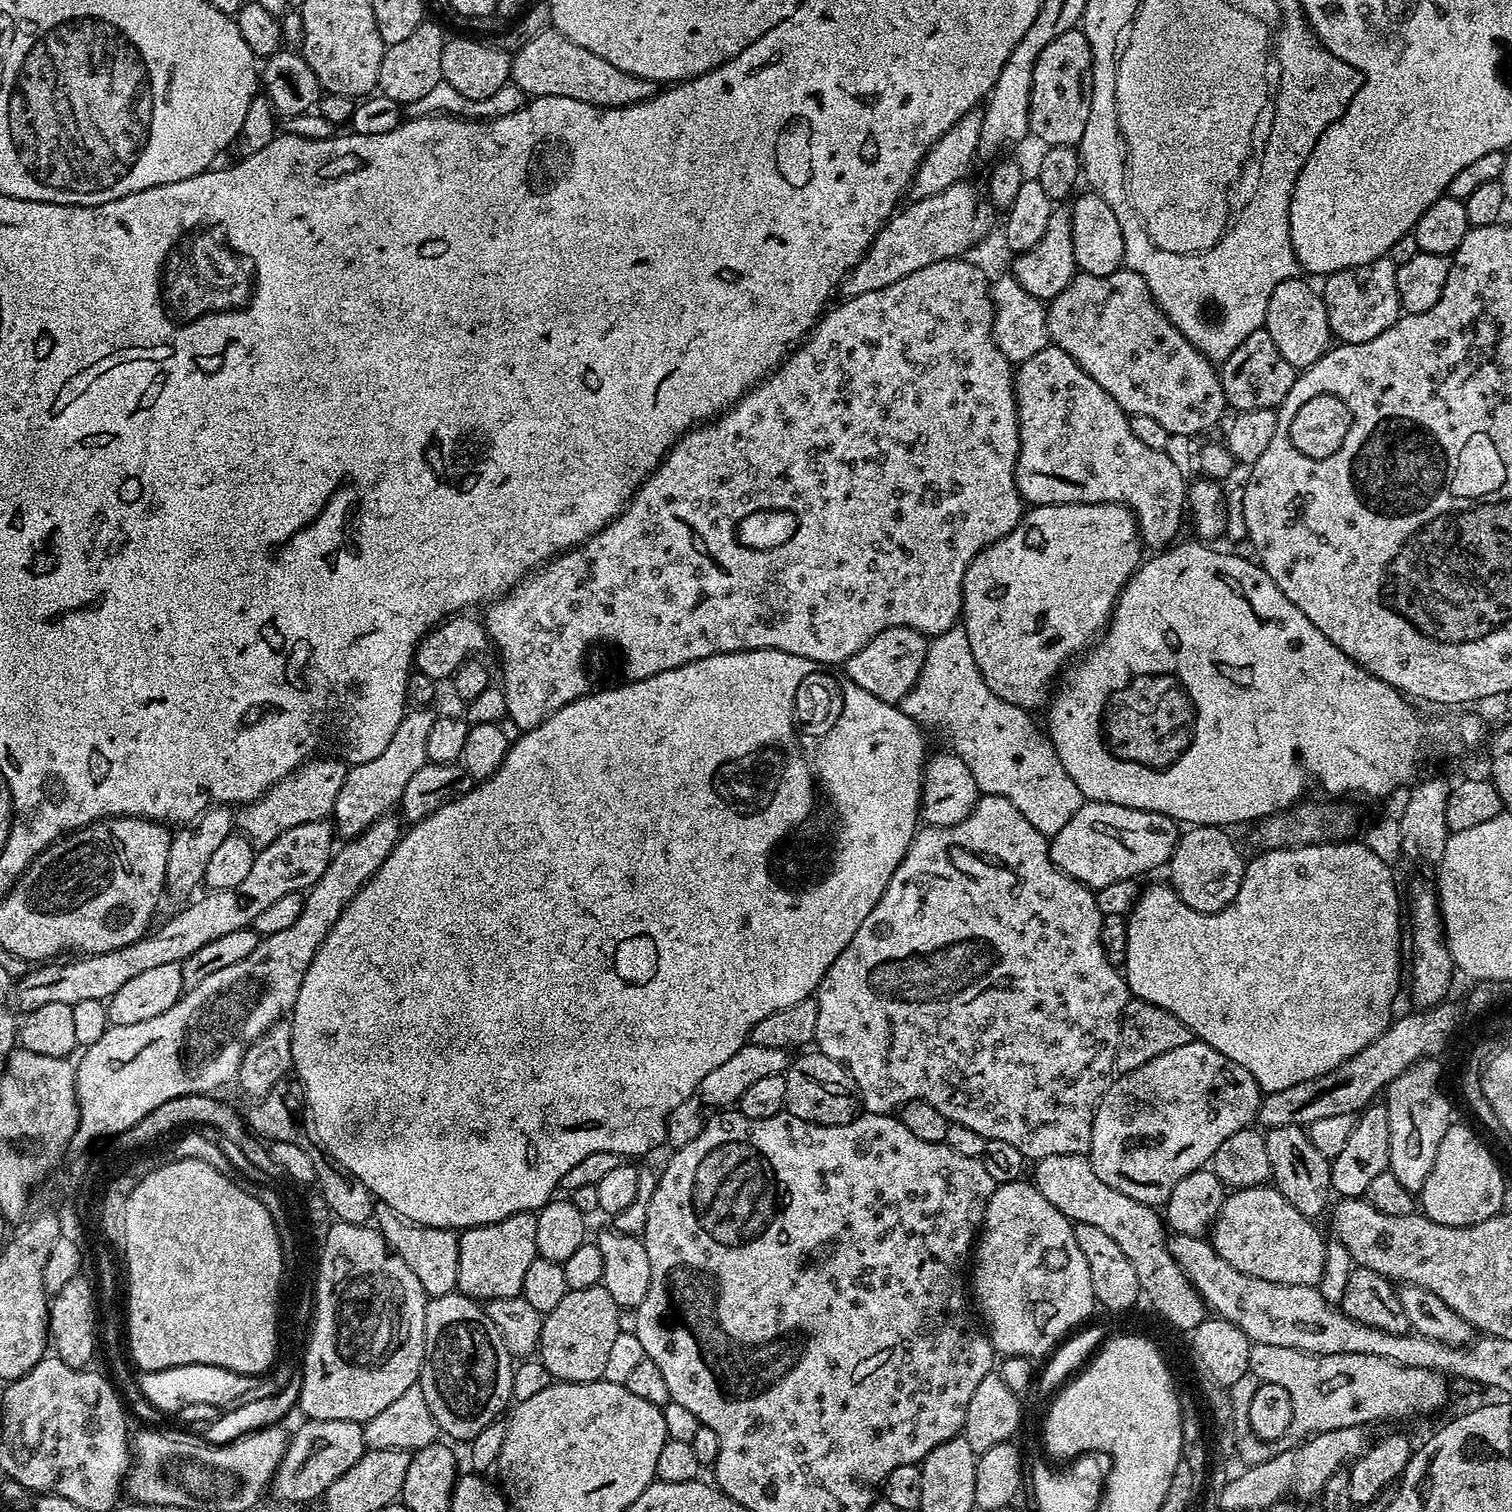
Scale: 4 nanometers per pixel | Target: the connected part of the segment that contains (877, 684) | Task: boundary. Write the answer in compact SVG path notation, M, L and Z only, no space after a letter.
M891 628L878 634L858 654L854 654L842 665L843 674L854 686L862 686L874 698L882 698L882 702L899 705L905 694L918 682L918 674L922 674L922 666L926 662L928 640L924 633L913 628Z

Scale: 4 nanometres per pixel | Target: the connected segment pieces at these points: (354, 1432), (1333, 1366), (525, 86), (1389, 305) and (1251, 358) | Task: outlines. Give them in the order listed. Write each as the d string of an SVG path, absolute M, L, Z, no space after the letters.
M346 1418L339 1420L305 1419L304 1425L295 1433L291 1433L288 1449L274 1474L270 1492L277 1501L285 1504L303 1505L306 1500L319 1501L324 1491L334 1482L334 1478L342 1478L358 1458L366 1451L364 1442L364 1425L355 1424Z
M1253 1344L1250 1350L1250 1372L1253 1372L1260 1379L1261 1384L1273 1384L1282 1386L1286 1394L1290 1394L1290 1406L1292 1407L1291 1431L1301 1432L1301 1437L1307 1438L1317 1432L1329 1432L1330 1430L1342 1430L1346 1426L1372 1426L1375 1420L1384 1420L1387 1416L1412 1416L1415 1412L1436 1412L1450 1397L1450 1384L1444 1373L1436 1372L1430 1368L1419 1368L1418 1366L1406 1366L1396 1364L1393 1360L1378 1357L1374 1354L1330 1354L1329 1356L1313 1356L1311 1352L1299 1352L1286 1346L1262 1346Z
M548 27L545 32L538 34L534 38L530 38L530 42L526 42L512 56L512 74L510 77L511 83L517 84L522 91L525 92L525 97L535 98L538 96L557 96L558 98L578 98L578 102L590 102L599 108L625 108L631 104L637 104L643 100L649 100L651 96L655 96L658 91L657 81L647 80L641 76L634 74L626 74L626 70L618 70L618 66L613 66L611 62L606 62L606 58L598 58L598 54L593 54L590 50L586 50L586 46L578 46L578 42L570 42L570 38L566 38L566 34L557 32L555 28Z
M1386 258L1370 262L1366 266L1347 268L1341 272L1333 272L1323 281L1322 295L1326 306L1326 318L1330 322L1333 337L1341 344L1361 344L1370 342L1370 338L1378 338L1382 330L1394 326L1394 322L1402 315L1400 299L1398 298L1398 278L1396 270L1398 265Z
M1263 330L1250 334L1230 358L1219 365L1220 385L1226 398L1228 408L1236 412L1246 410L1279 409L1280 404L1290 394L1290 386L1294 386L1298 370L1278 354L1278 346L1274 346L1274 338Z

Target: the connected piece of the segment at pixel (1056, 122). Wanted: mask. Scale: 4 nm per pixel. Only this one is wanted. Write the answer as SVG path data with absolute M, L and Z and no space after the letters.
M1079 27L1058 34L1034 62L1034 82L1030 90L1028 131L1041 140L1041 145L1071 148L1079 145L1086 121L1090 118L1092 97L1092 51L1086 34Z

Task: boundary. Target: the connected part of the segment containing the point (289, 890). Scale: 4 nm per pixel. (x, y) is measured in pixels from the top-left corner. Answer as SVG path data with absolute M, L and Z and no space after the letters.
M327 819L294 826L257 851L254 866L250 866L246 878L238 882L238 886L209 891L209 896L197 895L181 907L185 908L177 916L170 917L160 929L149 931L141 940L118 950L84 954L69 959L72 960L69 964L48 962L37 967L40 969L36 973L33 971L26 980L29 1005L32 1008L47 1006L50 1002L73 1005L90 998L106 1002L118 994L130 978L158 966L179 966L194 954L194 950L202 950L206 942L214 942L214 938L222 938L222 934L234 934L234 930L255 925L262 910L270 910L275 904L287 901L287 896L295 892L303 893L322 878L326 866L332 861L332 836L334 828Z

